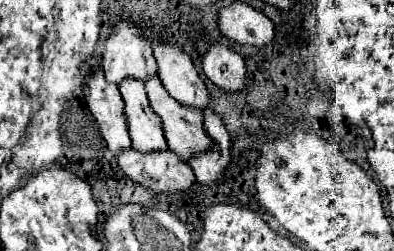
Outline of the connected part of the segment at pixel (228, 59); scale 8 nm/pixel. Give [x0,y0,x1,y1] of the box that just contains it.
[202,45,246,91]

